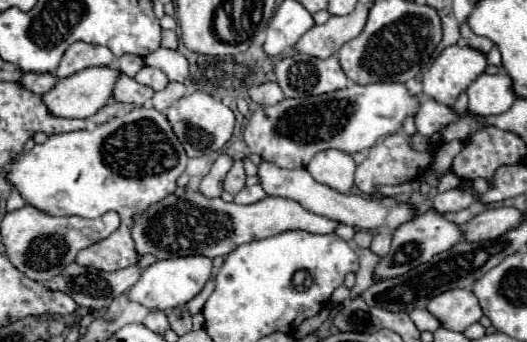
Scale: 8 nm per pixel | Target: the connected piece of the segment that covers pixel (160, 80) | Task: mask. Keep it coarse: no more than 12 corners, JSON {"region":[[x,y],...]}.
{"region":[[148,65],[138,71],[136,81],[160,91],[168,85],[164,71]]}

